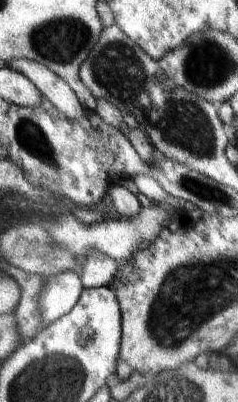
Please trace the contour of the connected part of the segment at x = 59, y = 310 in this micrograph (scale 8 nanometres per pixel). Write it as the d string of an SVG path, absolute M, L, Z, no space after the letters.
M65 271L47 277L44 292L38 300L40 315L46 326L70 311L83 289L81 279L75 273Z

